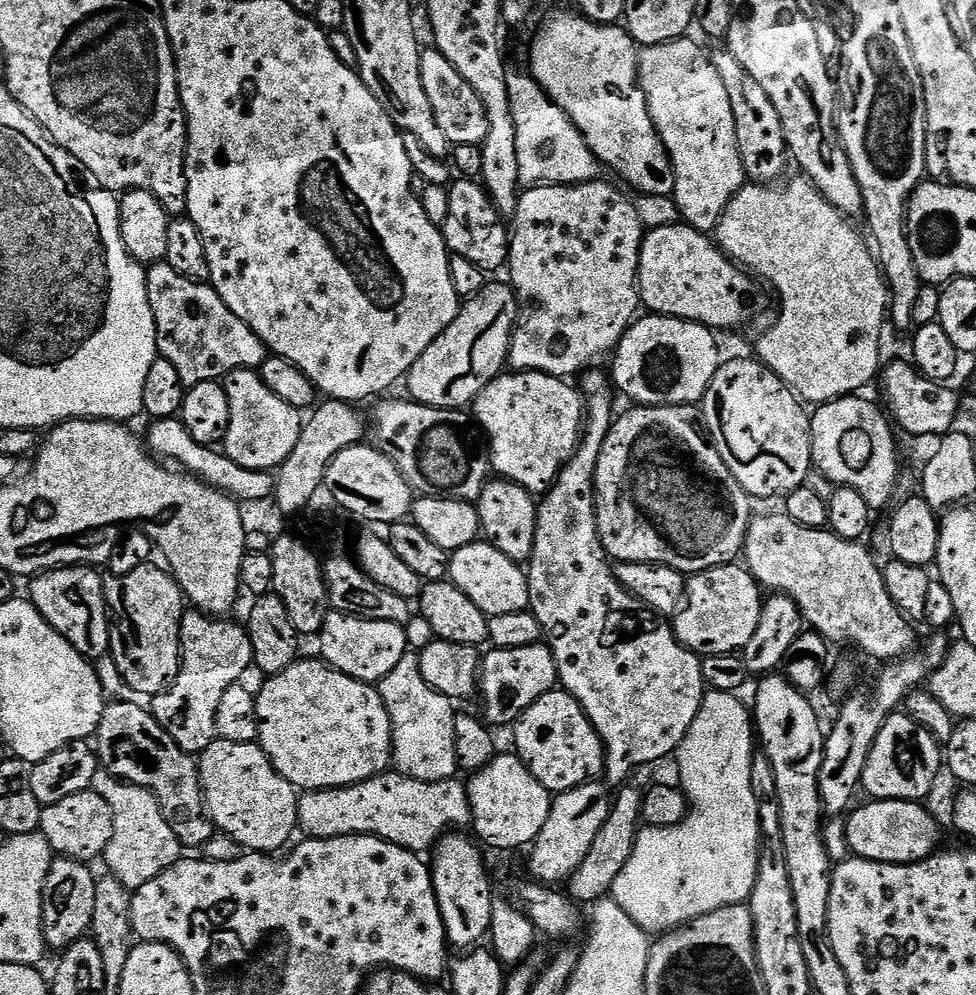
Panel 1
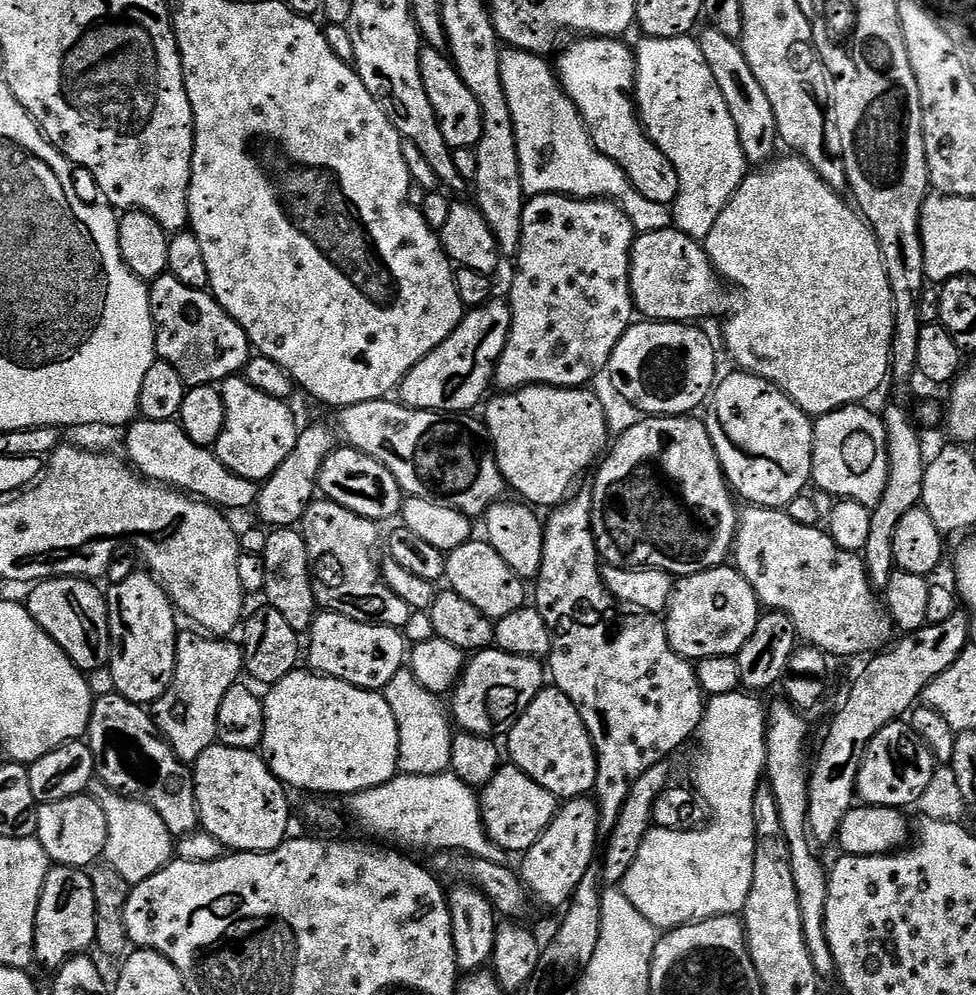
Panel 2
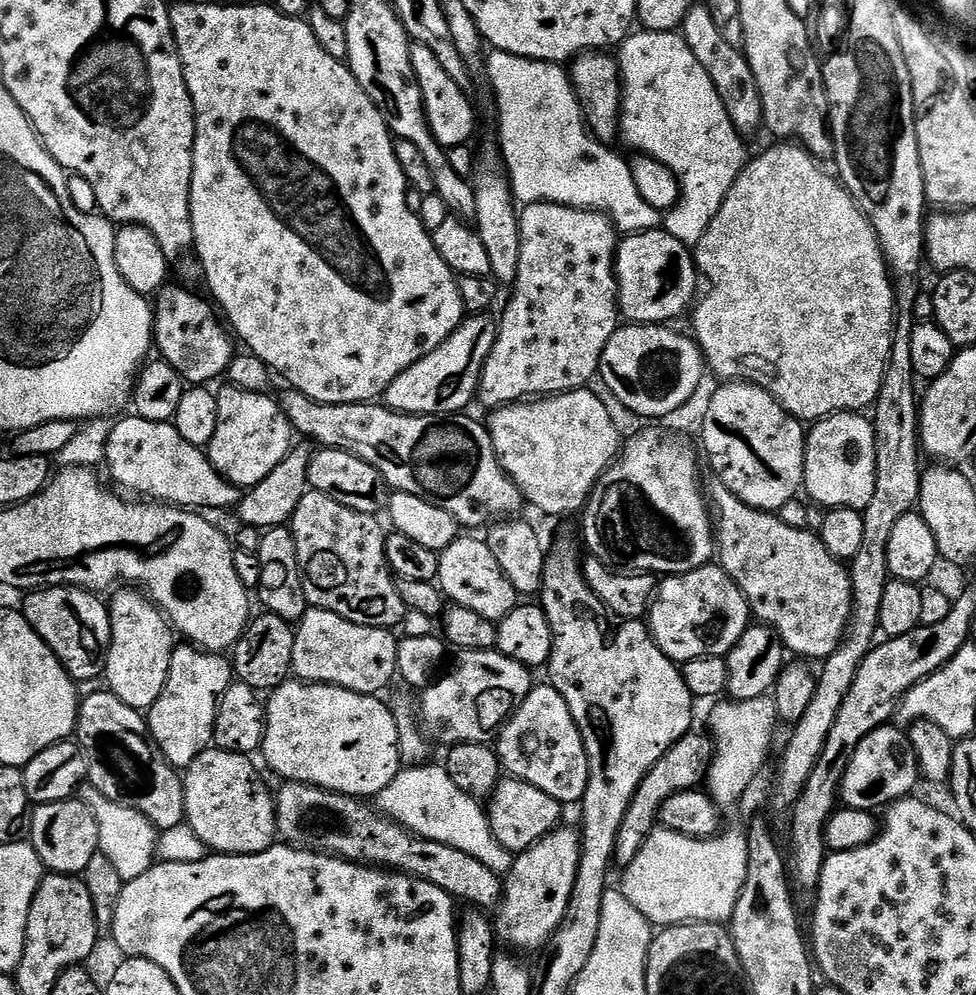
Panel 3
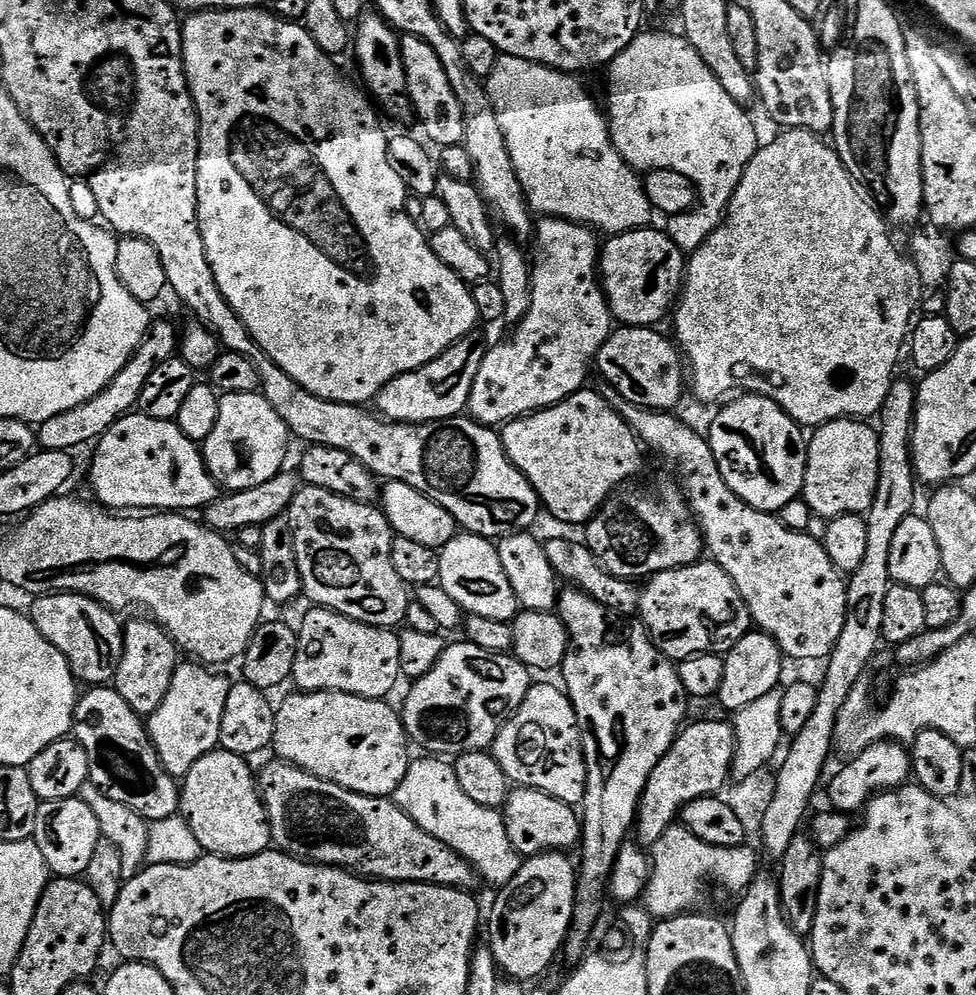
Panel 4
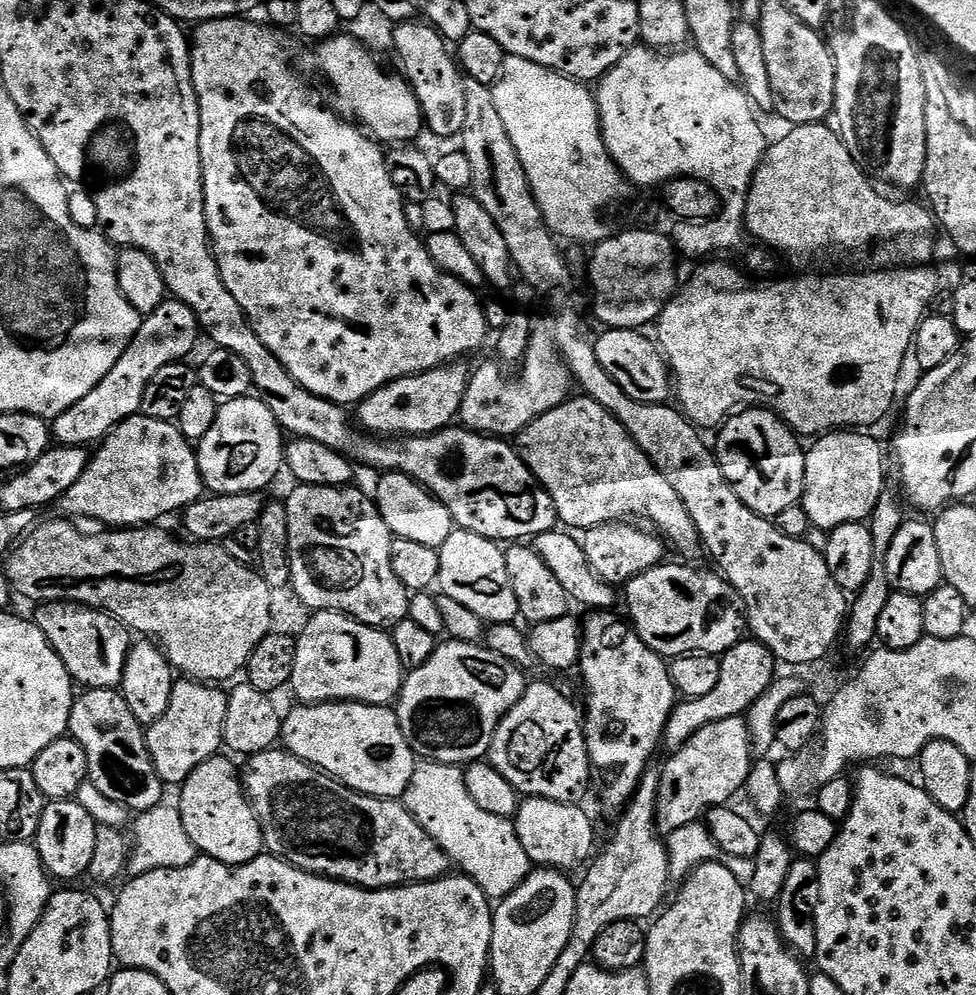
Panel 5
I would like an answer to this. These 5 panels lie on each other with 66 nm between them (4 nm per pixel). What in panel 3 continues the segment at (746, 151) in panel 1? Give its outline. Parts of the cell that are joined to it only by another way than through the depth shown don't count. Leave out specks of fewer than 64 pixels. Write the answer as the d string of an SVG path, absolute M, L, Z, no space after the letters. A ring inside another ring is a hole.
M693 3L684 19L682 35L690 46L690 50L694 50L694 58L702 62L702 70L710 74L718 90L718 98L722 98L722 106L726 106L740 135L751 138L759 128L763 129L765 127L764 107L762 106L762 94L758 90L758 82L754 78L754 70L750 70L748 57L743 51L730 46L730 42L722 38L722 30L718 30L716 16L707 3Z

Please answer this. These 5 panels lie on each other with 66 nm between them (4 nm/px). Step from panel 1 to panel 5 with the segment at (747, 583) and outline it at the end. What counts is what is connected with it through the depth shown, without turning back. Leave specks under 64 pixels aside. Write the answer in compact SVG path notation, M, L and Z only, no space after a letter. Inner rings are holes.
M661 562L656 567L638 574L622 588L622 600L628 603L627 619L636 633L650 646L652 652L665 658L677 656L721 657L739 644L746 636L744 603L740 595L729 586L723 575L715 571L703 572L700 568L683 568L680 564Z

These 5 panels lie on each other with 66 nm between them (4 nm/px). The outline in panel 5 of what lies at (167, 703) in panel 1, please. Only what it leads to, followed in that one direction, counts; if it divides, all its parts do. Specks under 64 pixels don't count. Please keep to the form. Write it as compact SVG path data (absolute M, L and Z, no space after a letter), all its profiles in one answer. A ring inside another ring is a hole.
M177 679L172 686L166 714L162 714L158 722L147 725L148 753L152 755L156 772L165 785L183 785L184 780L190 778L198 766L202 766L202 762L221 751L228 692L220 688L223 687L209 686L198 680Z

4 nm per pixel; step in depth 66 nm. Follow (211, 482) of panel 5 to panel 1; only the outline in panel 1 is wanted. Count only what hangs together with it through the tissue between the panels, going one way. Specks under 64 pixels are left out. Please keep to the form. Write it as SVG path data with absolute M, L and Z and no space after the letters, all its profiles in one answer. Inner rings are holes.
M240 368L222 381L230 402L230 426L222 441L222 451L246 470L267 472L279 469L290 450L298 446L302 427L302 412L288 405L266 386L259 371Z

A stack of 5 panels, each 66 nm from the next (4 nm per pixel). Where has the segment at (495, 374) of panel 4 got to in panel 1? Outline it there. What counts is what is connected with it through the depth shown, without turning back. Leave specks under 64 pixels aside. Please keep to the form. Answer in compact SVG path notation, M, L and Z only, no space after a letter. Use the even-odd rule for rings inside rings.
M597 178L585 184L542 184L521 191L520 201L516 204L516 215L510 220L510 243L506 265L506 273L508 272L509 276L507 279L510 281L512 291L516 293L518 305L516 326L508 347L507 367L517 372L545 372L551 376L573 378L572 376L579 377L585 370L591 369L595 365L592 363L595 362L596 356L607 357L624 337L629 324L637 319L642 308L636 279L645 231L644 224L638 218L635 203L631 199L627 200L614 185L607 184L604 178Z

